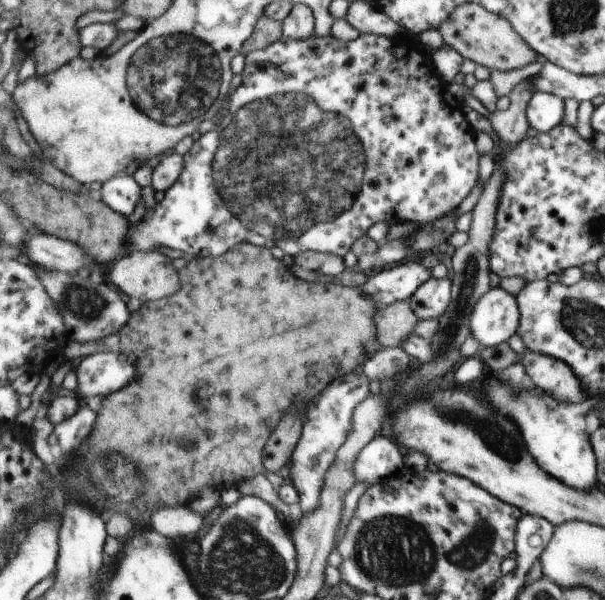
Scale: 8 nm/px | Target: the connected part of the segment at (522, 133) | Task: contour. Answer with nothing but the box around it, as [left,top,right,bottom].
[488,79,534,152]

